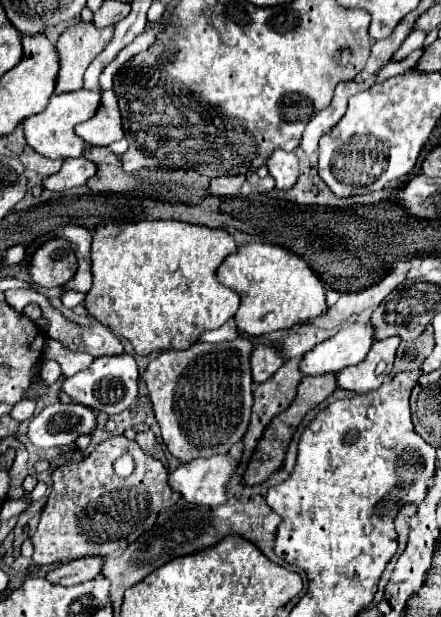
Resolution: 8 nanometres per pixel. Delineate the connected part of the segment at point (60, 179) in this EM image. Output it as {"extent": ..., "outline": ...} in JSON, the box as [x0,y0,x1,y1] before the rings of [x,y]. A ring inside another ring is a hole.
{"extent":[43,157,97,191],"outline":[[[71,157],[63,161],[63,167],[59,173],[49,175],[43,181],[43,187],[49,191],[65,191],[71,187],[81,187],[87,183],[89,177],[93,177],[97,171],[95,163],[91,163],[85,157]]]}

